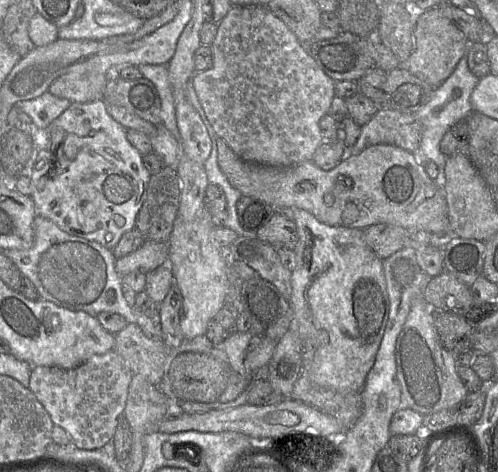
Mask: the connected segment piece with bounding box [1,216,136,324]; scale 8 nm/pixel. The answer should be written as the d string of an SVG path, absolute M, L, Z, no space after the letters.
M36 216L33 221L33 244L24 250L3 249L20 273L35 286L39 299L71 311L83 311L96 317L101 312L122 316L127 324L136 322L133 308L122 293L121 276L115 271L115 258L109 249L63 232L52 221Z

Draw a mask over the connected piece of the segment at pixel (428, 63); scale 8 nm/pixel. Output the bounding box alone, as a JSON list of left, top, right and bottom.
[402,7,468,88]

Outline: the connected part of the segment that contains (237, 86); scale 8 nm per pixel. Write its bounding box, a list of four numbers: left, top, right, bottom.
[192,6,336,168]

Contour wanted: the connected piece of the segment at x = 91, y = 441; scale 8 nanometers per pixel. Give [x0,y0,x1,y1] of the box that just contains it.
[28,350,132,450]

